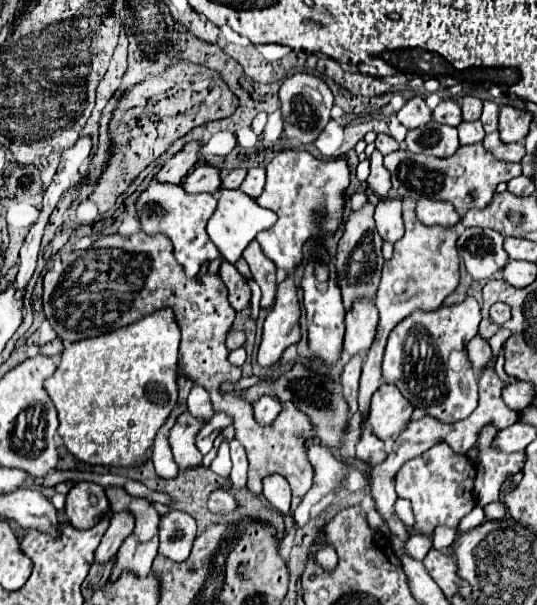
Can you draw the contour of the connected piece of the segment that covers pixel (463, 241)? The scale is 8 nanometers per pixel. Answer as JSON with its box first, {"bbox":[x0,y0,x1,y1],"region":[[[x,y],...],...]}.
{"bbox":[458,228,508,280],"region":[[[466,228],[458,236],[458,256],[474,280],[492,278],[508,262],[502,240],[502,234],[484,228]]]}

